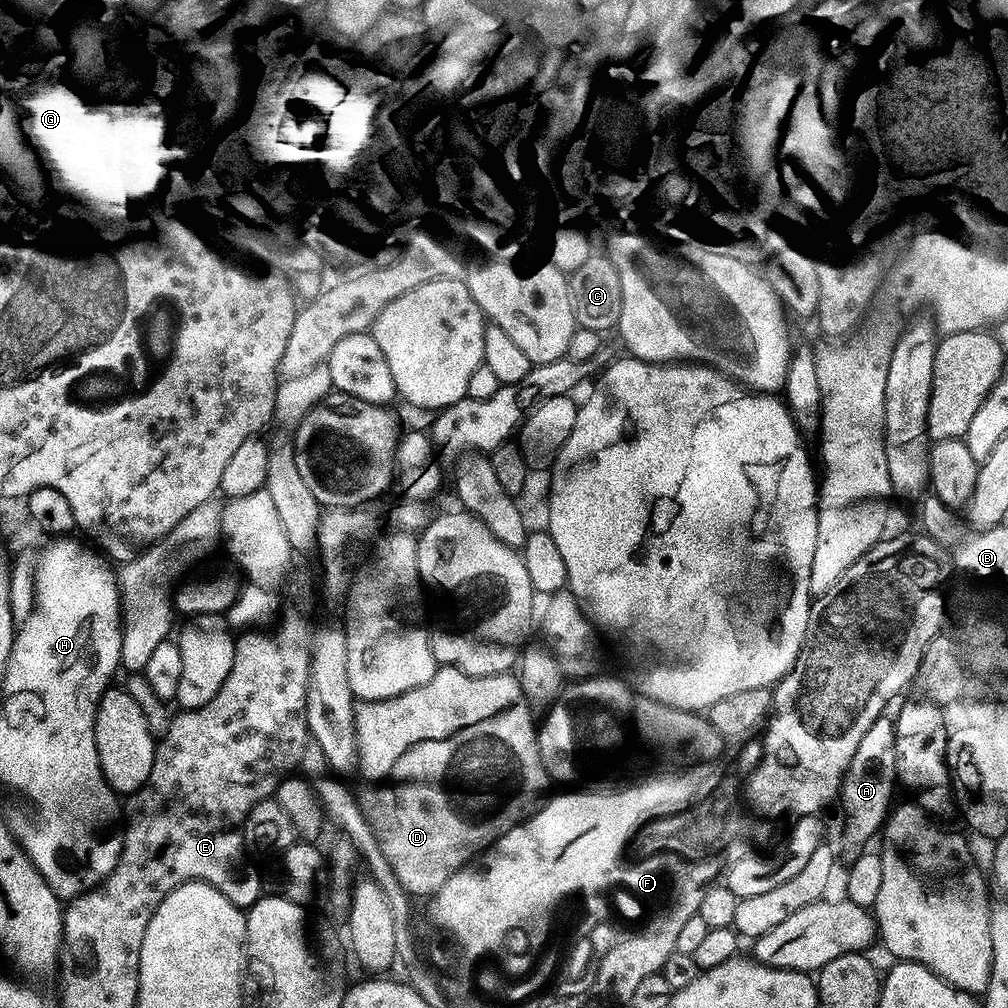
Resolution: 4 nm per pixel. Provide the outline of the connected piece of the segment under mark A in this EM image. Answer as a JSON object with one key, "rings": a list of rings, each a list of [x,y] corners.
{"rings":[[[885,714],[875,720],[858,744],[840,787],[838,802],[842,804],[844,824],[840,832],[827,837],[826,843],[843,865],[856,861],[867,843],[881,831],[894,802],[898,779],[896,723],[891,715]]]}

